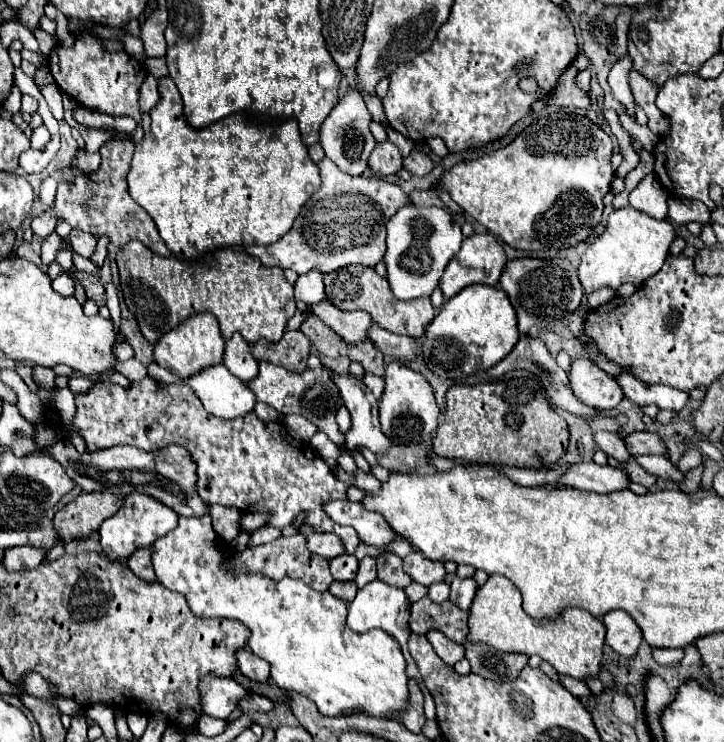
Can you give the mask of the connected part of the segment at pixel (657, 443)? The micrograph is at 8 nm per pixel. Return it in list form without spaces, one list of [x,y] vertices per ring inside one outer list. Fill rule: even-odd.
[[[636,431],[626,437],[626,447],[630,455],[662,455],[668,459],[668,449],[664,441],[652,431]]]

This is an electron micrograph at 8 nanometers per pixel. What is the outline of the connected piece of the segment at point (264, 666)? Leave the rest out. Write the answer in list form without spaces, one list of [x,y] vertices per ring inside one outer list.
[[[246,647],[244,649],[238,649],[236,653],[236,661],[238,661],[238,669],[242,671],[242,675],[246,675],[248,679],[252,681],[268,681],[270,677],[270,665],[256,657],[252,651],[248,651]]]

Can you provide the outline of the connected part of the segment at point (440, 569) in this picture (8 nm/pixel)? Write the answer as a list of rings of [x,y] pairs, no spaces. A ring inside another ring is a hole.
[[[412,551],[404,557],[404,561],[410,561],[410,577],[420,583],[420,585],[426,585],[430,587],[432,583],[438,583],[438,581],[444,581],[444,565],[440,561],[430,561],[430,559],[424,559],[422,553],[418,551]]]

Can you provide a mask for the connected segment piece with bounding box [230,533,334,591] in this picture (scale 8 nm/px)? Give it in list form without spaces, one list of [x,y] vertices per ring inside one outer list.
[[[296,533],[292,537],[278,537],[272,543],[252,547],[252,549],[244,549],[242,553],[234,555],[234,559],[230,563],[240,571],[248,569],[248,571],[266,573],[274,581],[278,581],[282,577],[296,577],[296,579],[302,579],[308,587],[312,587],[316,591],[326,591],[330,587],[330,583],[334,581],[330,575],[330,569],[328,569],[328,561],[322,559],[320,555],[314,555],[308,551],[306,539],[302,533]]]

